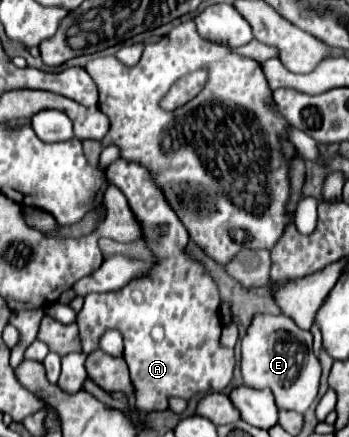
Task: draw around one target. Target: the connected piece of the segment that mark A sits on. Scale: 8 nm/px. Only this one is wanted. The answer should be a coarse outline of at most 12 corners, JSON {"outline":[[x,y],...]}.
{"outline":[[143,164],[105,176],[159,256],[85,296],[83,352],[123,334],[135,404],[223,392],[221,298],[185,226]]}

